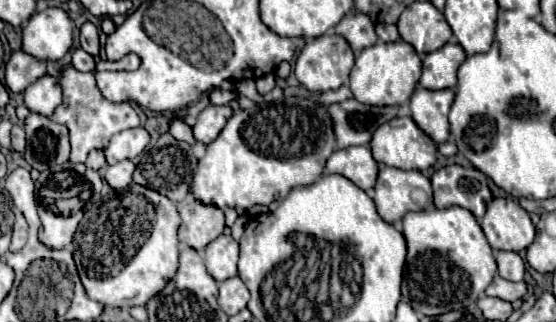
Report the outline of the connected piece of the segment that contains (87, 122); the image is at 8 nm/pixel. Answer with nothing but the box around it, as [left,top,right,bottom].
[52,66,140,164]

